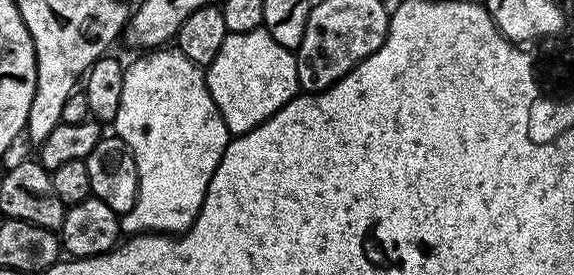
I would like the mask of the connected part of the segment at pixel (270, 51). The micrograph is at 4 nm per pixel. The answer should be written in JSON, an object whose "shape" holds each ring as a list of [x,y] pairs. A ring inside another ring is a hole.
{"shape":[[[263,27],[254,32],[228,33],[218,56],[206,68],[205,78],[215,106],[234,136],[264,123],[300,90],[295,53],[278,44]]]}

